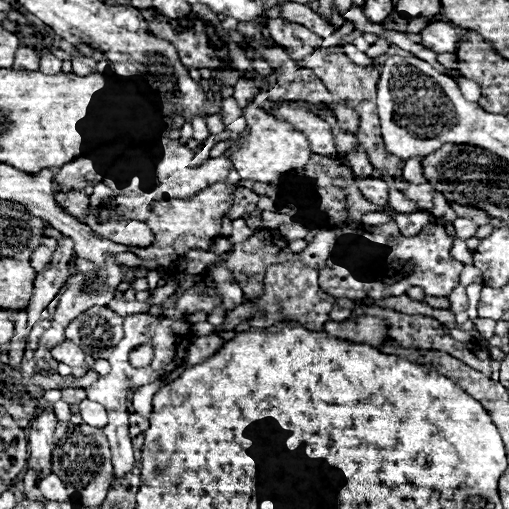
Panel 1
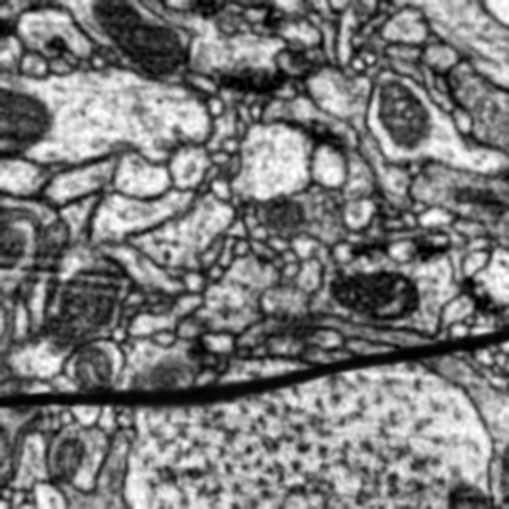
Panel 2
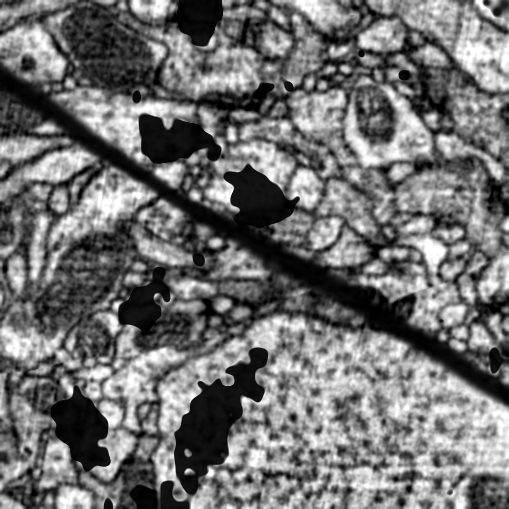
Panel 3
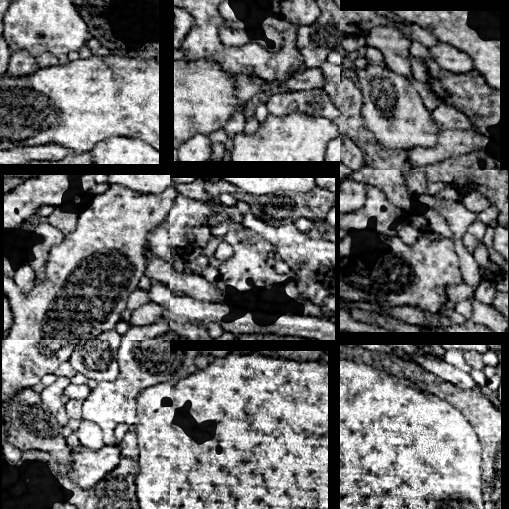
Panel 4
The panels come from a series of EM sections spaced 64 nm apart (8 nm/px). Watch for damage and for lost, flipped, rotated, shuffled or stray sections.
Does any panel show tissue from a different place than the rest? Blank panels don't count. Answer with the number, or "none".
none

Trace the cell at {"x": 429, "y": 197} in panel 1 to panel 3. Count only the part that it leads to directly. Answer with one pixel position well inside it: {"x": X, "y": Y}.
{"x": 418, "y": 224}

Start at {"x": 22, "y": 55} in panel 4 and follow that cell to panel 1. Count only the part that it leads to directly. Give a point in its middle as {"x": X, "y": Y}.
{"x": 26, "y": 59}

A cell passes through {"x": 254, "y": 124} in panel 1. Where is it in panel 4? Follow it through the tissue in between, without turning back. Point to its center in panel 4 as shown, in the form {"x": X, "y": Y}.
{"x": 295, "y": 145}

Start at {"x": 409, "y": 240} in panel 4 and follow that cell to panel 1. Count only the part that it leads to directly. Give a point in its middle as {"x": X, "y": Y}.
{"x": 410, "y": 225}

